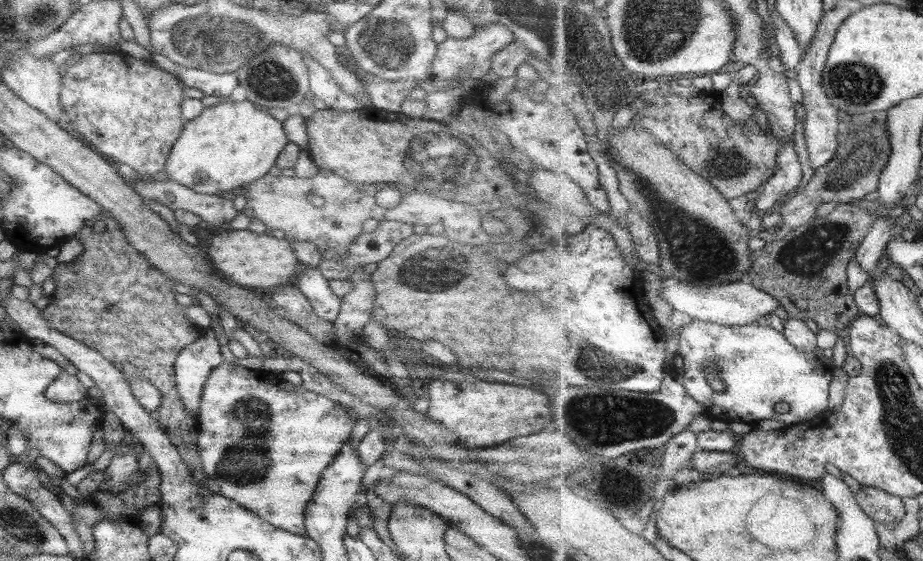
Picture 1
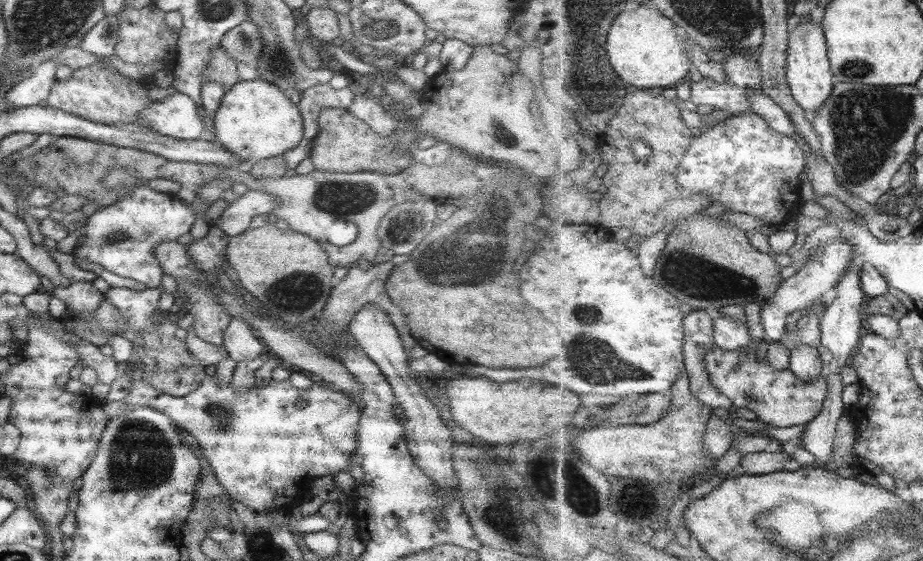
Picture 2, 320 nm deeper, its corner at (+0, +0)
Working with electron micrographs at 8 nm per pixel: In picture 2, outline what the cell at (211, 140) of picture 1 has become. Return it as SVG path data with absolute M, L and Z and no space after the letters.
M257 78L250 81L238 80L229 87L229 90L224 91L212 120L215 138L211 141L218 142L222 149L227 149L230 153L237 155L246 164L280 156L282 152L297 146L302 139L302 118L298 106L291 103L289 97L280 88Z

